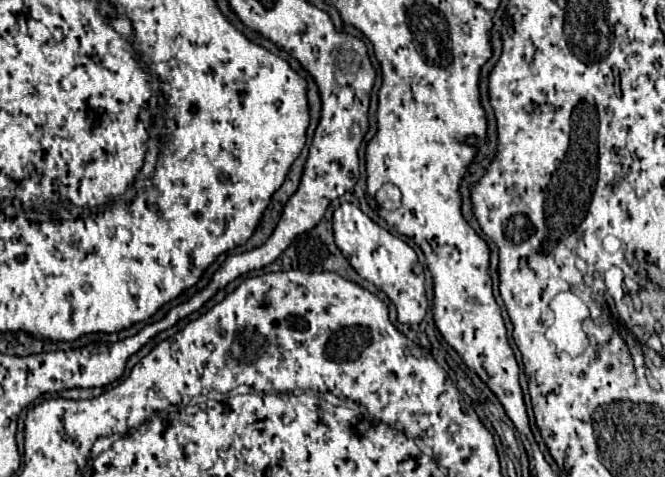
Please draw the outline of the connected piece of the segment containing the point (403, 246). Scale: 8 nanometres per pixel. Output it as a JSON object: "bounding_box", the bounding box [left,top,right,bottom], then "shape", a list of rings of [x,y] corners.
{"bounding_box":[333,202,429,326],"shape":[[[343,202],[333,212],[333,234],[335,234],[337,248],[355,268],[355,272],[361,278],[375,284],[379,290],[383,290],[389,296],[389,300],[395,304],[397,320],[401,324],[411,324],[411,326],[421,324],[429,303],[425,296],[423,266],[419,264],[415,250],[401,238],[393,236],[391,232],[375,224],[355,204],[349,204],[349,202]]]}

